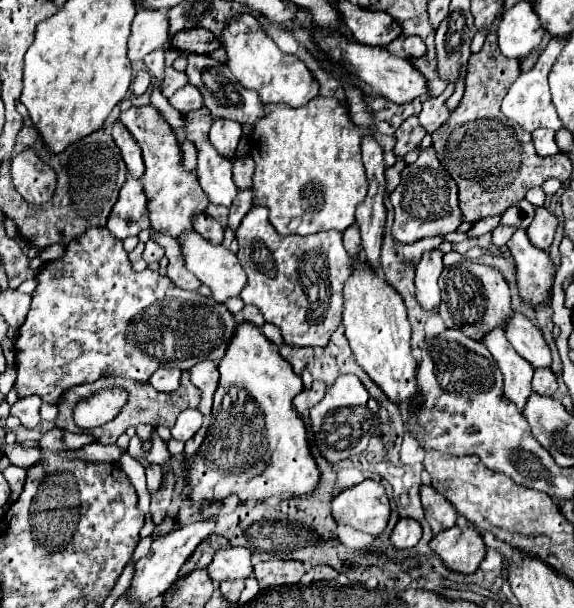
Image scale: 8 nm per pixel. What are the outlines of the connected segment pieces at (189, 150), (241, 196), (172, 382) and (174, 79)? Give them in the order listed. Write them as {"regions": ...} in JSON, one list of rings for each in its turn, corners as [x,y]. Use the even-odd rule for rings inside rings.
{"regions":[[[[181,143],[181,153],[183,153],[183,167],[186,170],[193,170],[197,165],[197,151],[195,151],[195,147],[191,145],[191,143]]],[[[247,189],[247,191],[239,191],[237,197],[235,197],[235,203],[231,205],[231,213],[229,213],[229,223],[227,227],[231,227],[233,231],[239,227],[243,215],[251,209],[253,205],[253,189]]],[[[157,369],[149,383],[157,389],[157,391],[163,391],[163,393],[171,393],[171,391],[177,391],[179,389],[179,379],[181,379],[181,371],[179,369]]],[[[167,67],[165,69],[165,79],[163,79],[163,85],[161,85],[161,93],[169,99],[177,89],[185,87],[187,85],[187,75],[185,73],[179,73],[175,71],[173,67]]]]}

